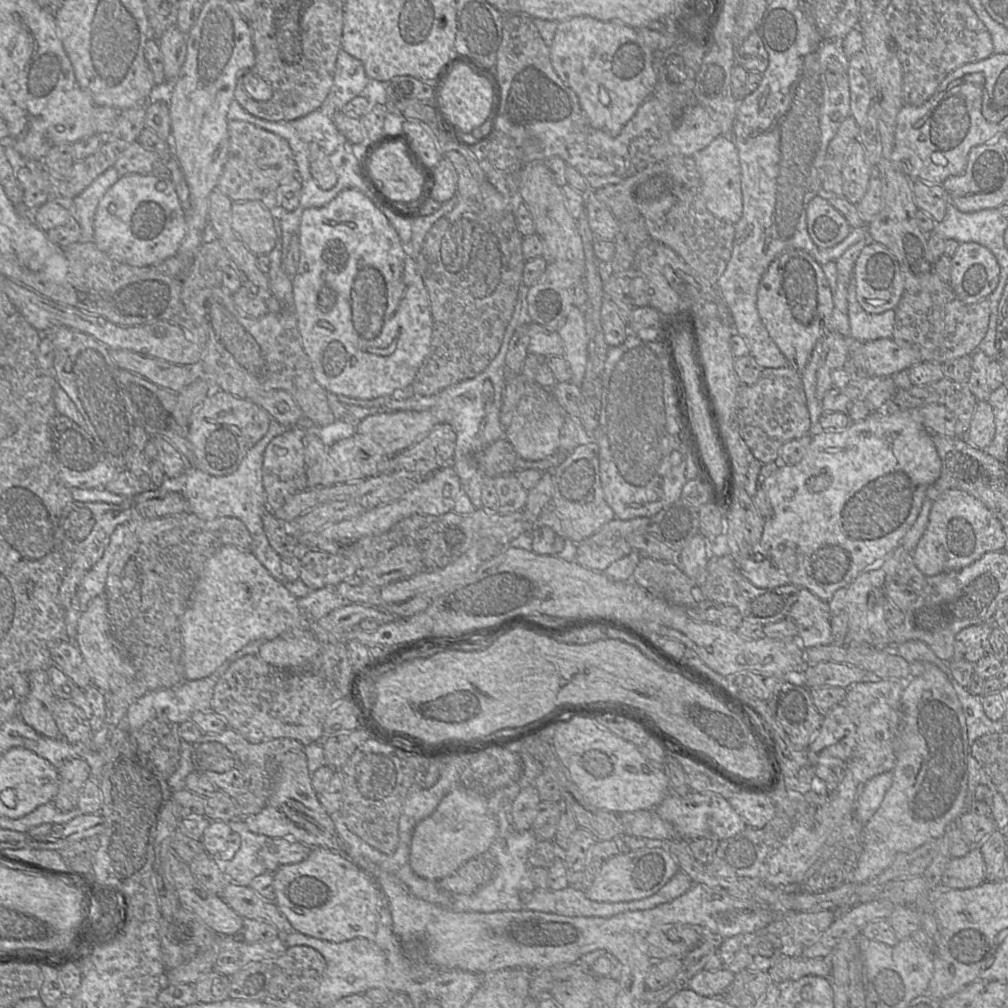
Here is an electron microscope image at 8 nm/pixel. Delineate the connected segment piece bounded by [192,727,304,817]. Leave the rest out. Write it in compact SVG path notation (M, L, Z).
M227 727L223 732L205 734L192 747L194 771L207 776L220 791L227 793L246 817L259 813L267 804L280 776L284 755L291 751L304 751L304 745L293 738L277 738L253 743L239 732Z

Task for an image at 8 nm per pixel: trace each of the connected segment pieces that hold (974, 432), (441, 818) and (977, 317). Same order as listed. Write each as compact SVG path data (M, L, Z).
M978 401L963 440L969 445L983 449L992 442L994 435L993 410L987 401Z
M457 787L441 800L430 816L415 826L410 845L410 866L417 876L438 881L457 871L467 861L487 852L497 832L498 823L489 809L488 798L471 789Z
M933 271L916 293L903 294L895 309L892 339L918 347L921 362L945 363L971 355L984 338L989 324L990 306L987 299L965 304L956 296L951 285Z

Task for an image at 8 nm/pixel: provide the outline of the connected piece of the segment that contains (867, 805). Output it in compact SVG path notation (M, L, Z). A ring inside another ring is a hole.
M892 771L884 772L869 779L862 787L855 803L855 818L866 823L877 811L892 785Z

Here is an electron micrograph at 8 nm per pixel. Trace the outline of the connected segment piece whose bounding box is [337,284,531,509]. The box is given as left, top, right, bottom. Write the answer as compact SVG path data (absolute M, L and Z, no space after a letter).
M522 284L518 292L518 300L513 316L505 330L501 348L496 357L485 370L477 376L449 386L434 395L414 395L409 391L397 392L392 396L384 396L375 399L356 399L343 395L337 395L340 402L346 405L348 411L359 420L373 416L378 412L378 407L385 407L388 411L430 411L437 417L440 423L450 424L456 434L456 448L452 467L457 473L462 490L469 497L476 509L482 508L481 490L484 475L478 467L478 454L488 445L504 438L504 427L500 421L503 389L505 386L505 364L511 337L515 329L521 324L530 324L531 319L527 309L528 288Z

